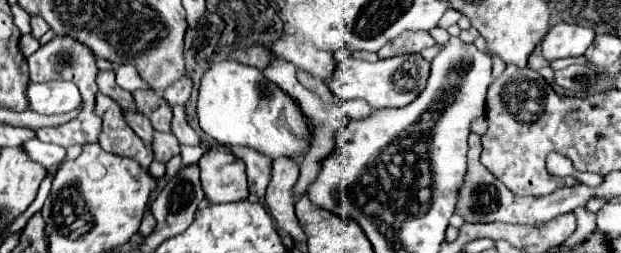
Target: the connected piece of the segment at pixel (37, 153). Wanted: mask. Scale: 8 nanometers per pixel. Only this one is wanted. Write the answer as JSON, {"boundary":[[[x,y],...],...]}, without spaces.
{"boundary":[[[38,138],[26,140],[26,142],[22,144],[22,150],[28,154],[28,158],[30,158],[32,162],[38,162],[38,164],[44,166],[44,168],[62,162],[64,156],[66,156],[66,152],[64,152],[62,148],[58,148],[58,146],[54,146],[54,144],[46,144],[46,142],[38,140]]]}

